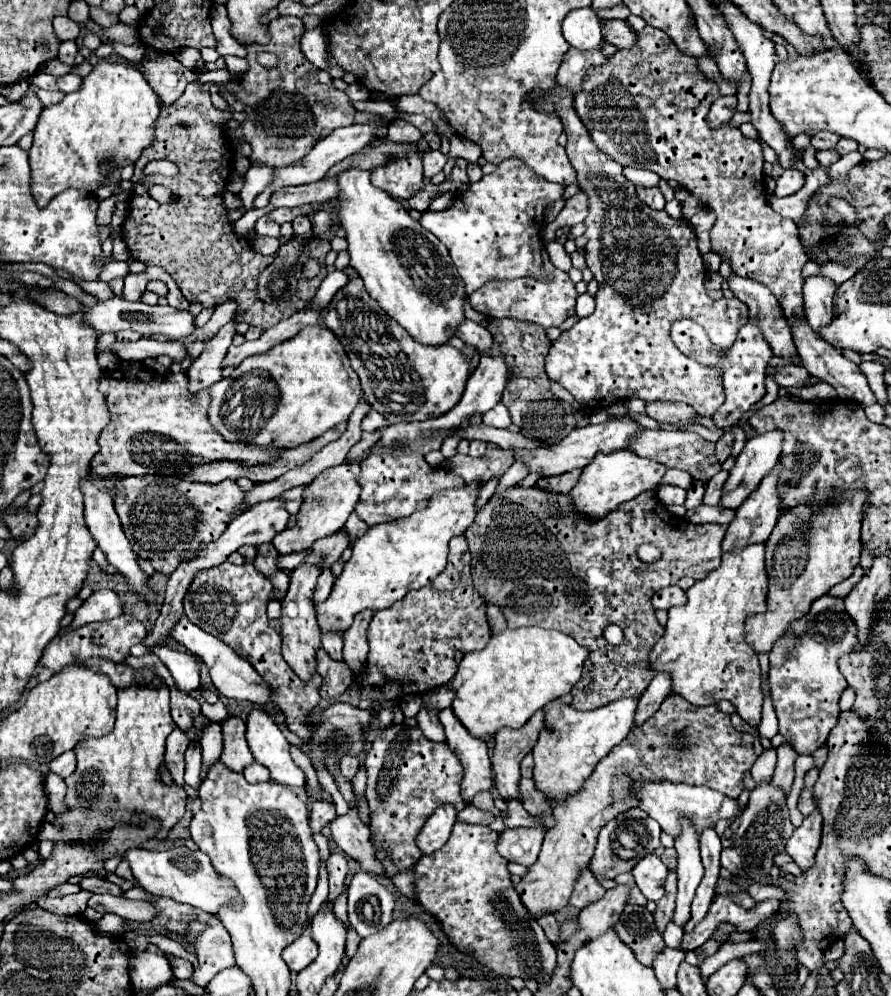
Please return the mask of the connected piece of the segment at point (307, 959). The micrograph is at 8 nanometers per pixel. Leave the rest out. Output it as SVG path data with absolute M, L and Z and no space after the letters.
M302 933L302 937L298 937L292 945L288 945L282 953L282 959L286 961L286 965L290 967L290 971L298 973L304 967L308 967L318 955L318 945L314 943L314 939L308 933Z

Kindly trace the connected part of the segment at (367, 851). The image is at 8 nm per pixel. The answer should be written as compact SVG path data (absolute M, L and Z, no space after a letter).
M350 809L350 813L344 817L336 817L330 825L332 825L332 837L338 843L338 847L350 859L354 859L362 871L376 877L386 877L384 867L376 857L376 847L370 839L370 829L360 821L354 809Z

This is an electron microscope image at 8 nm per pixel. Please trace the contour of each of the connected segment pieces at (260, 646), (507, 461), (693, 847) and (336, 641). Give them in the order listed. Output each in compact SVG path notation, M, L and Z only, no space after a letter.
M226 561L218 567L212 567L196 575L184 599L184 611L194 625L198 625L206 633L212 633L214 637L230 645L264 677L264 681L272 689L272 699L286 715L288 729L296 733L302 741L308 741L312 739L314 727L306 717L320 703L320 695L318 695L320 675L314 675L312 681L300 681L300 677L296 677L296 673L282 659L280 653L282 637L278 635L278 631L274 631L268 625L268 617L266 617L270 591L272 591L272 583L268 581L268 577L258 573L252 563L232 565Z
M490 445L488 453L484 457L472 459L468 455L454 455L448 461L448 467L450 467L450 471L458 473L466 485L472 481L478 481L480 485L484 485L490 479L504 475L512 463L514 463L512 453L508 453L504 449L496 449L494 445Z
M680 819L680 835L674 841L674 849L678 853L678 899L676 899L676 911L674 911L674 923L684 925L690 919L690 903L694 899L694 893L702 881L704 867L700 861L700 849L698 849L698 833L694 825L686 819Z
M322 635L322 649L336 661L342 661L342 637L340 635Z

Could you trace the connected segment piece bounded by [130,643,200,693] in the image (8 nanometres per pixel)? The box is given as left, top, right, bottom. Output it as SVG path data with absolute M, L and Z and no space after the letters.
M134 645L130 649L130 655L134 657L140 657L140 655L146 655L146 653L156 653L164 665L170 669L174 681L176 681L176 687L184 693L190 693L194 689L198 689L200 685L200 663L194 655L190 653L182 653L182 651L174 651L170 647L156 647L156 649L146 649L144 645Z

